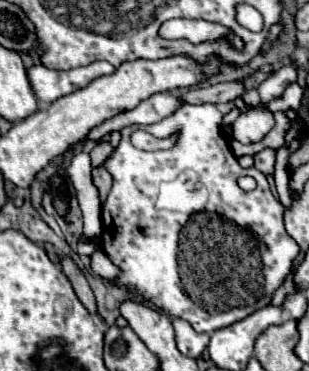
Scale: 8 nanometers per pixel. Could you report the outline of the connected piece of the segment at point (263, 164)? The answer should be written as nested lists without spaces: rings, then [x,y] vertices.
[[[264,149],[260,153],[254,155],[254,167],[258,167],[264,175],[274,171],[274,161],[276,161],[276,153],[274,149]]]

